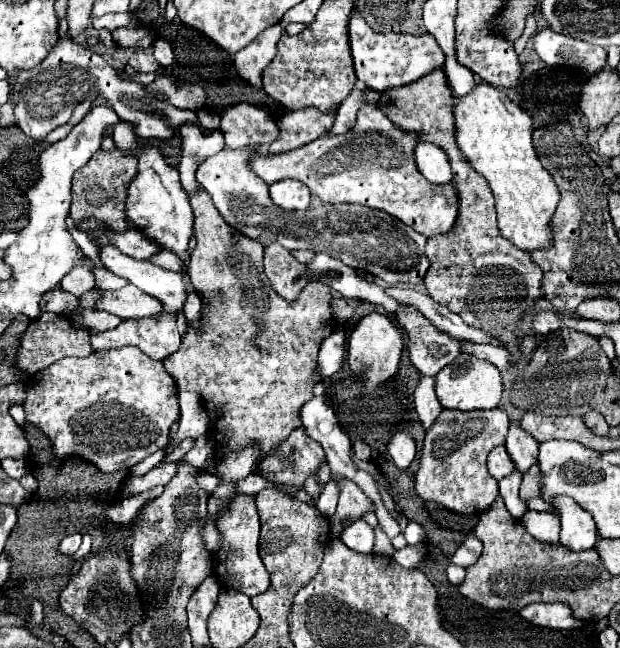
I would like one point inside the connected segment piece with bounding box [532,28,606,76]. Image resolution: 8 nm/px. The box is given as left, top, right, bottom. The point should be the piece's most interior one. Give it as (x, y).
(556, 50)

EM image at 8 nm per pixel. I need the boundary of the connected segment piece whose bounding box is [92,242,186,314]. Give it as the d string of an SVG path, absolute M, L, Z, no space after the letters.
M92 242L92 244L98 248L98 256L104 262L106 270L114 272L116 276L126 278L130 284L158 298L166 312L176 314L182 310L182 304L186 300L182 274L164 270L150 262L124 256L114 246L100 246L98 242Z

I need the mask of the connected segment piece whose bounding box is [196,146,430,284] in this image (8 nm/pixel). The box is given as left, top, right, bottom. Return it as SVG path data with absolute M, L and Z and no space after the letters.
M258 146L222 150L216 156L202 160L196 170L196 180L212 196L216 210L234 230L260 242L262 246L278 242L288 250L308 248L314 252L326 252L354 268L366 268L370 274L388 284L422 282L426 268L430 266L424 254L424 246L428 242L426 236L386 212L358 204L326 204L304 212L286 212L274 206L268 196L268 184L248 166L254 152L258 152Z

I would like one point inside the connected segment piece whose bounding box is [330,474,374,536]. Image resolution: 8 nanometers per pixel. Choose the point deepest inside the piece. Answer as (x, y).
(352, 503)

